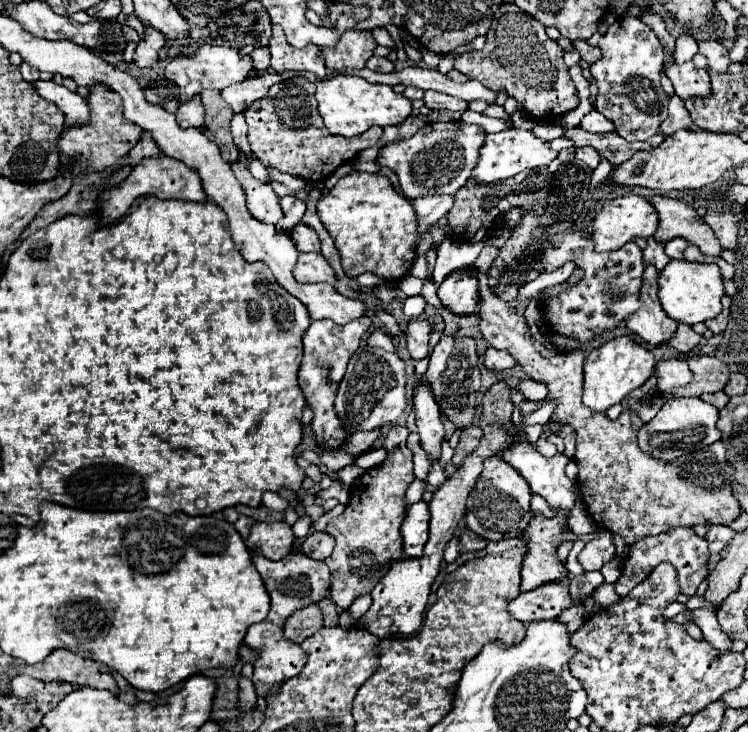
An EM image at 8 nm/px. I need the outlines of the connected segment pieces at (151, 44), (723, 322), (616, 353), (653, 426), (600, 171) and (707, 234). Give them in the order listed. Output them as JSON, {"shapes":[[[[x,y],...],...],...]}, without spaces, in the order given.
{"shapes":[[[[144,25],[144,35],[140,37],[134,51],[134,63],[138,67],[150,67],[158,59],[158,49],[162,45],[164,45],[164,35],[154,27]]],[[[728,295],[722,297],[722,305],[724,305],[722,313],[720,313],[716,319],[708,319],[708,321],[706,321],[706,327],[708,327],[712,333],[722,333],[722,331],[726,329],[726,325],[728,325],[728,313],[730,313],[730,297],[728,297]]],[[[628,337],[612,339],[608,343],[604,343],[602,347],[592,349],[586,357],[582,403],[592,411],[602,413],[602,411],[610,409],[612,405],[620,403],[634,387],[642,387],[646,383],[646,379],[654,373],[654,367],[656,367],[656,359],[648,349],[640,347],[638,343],[634,343]]],[[[672,397],[668,399],[662,409],[656,413],[656,417],[648,423],[644,423],[638,431],[638,445],[644,453],[662,459],[662,461],[674,461],[686,451],[694,451],[700,443],[710,445],[722,437],[720,429],[716,427],[718,421],[718,409],[700,397]]],[[[602,157],[602,161],[600,161],[600,165],[594,169],[594,173],[592,173],[592,191],[596,189],[596,185],[598,183],[602,183],[602,181],[606,181],[606,177],[608,177],[608,173],[612,171],[612,163],[608,163],[608,159],[604,159]]],[[[654,195],[648,201],[654,205],[660,219],[654,239],[668,241],[672,239],[672,233],[678,233],[686,241],[698,245],[704,255],[720,255],[722,247],[718,239],[712,235],[712,229],[706,227],[702,217],[698,217],[694,207],[662,195]]]]}

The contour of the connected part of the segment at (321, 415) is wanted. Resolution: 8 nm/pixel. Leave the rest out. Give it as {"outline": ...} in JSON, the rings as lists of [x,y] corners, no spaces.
{"outline":[[[364,315],[352,323],[346,323],[346,325],[336,325],[330,319],[320,319],[320,321],[312,321],[302,337],[304,359],[302,359],[302,365],[298,371],[298,381],[304,391],[308,407],[314,411],[314,419],[312,419],[310,427],[314,431],[316,445],[320,449],[338,449],[346,439],[346,431],[344,431],[344,427],[340,427],[340,421],[336,419],[336,411],[332,409],[332,401],[336,397],[336,389],[340,385],[340,379],[344,377],[348,359],[358,349],[360,339],[370,329],[370,325],[372,325],[372,319],[368,315]]]}

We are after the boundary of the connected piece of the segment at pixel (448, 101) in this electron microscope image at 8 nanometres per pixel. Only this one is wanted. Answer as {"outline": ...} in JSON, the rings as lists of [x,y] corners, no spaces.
{"outline":[[[426,91],[422,101],[428,109],[448,109],[448,111],[458,111],[458,113],[464,113],[468,109],[466,101],[438,93],[438,91]]]}

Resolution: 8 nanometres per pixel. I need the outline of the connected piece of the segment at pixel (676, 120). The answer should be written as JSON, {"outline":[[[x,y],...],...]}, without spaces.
{"outline":[[[672,95],[668,101],[668,117],[666,117],[666,121],[662,121],[660,131],[664,135],[672,135],[672,131],[692,129],[692,127],[694,125],[692,125],[692,119],[684,107],[684,101],[678,95]]]}

